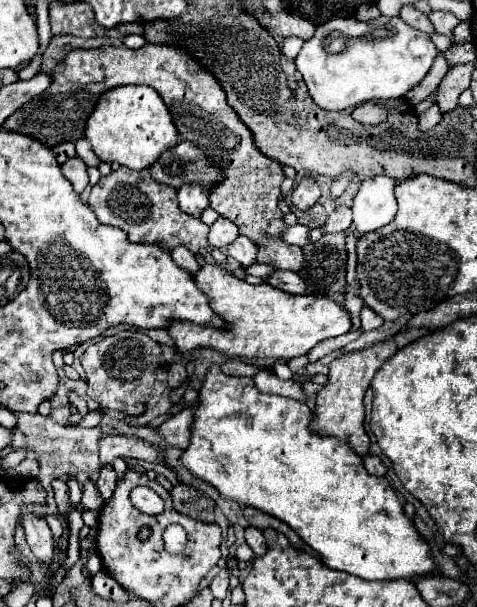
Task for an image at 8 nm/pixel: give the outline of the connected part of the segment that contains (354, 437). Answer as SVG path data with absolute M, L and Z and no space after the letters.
M406 329L406 331L400 331L400 333L396 333L384 341L378 341L370 347L364 347L364 349L352 351L352 353L344 353L338 359L334 359L330 363L330 373L328 373L330 381L318 393L318 399L316 399L312 429L318 431L320 435L334 435L334 437L346 439L360 457L364 453L368 453L370 441L368 441L368 435L364 431L364 405L362 405L364 393L366 393L374 373L382 367L382 363L386 359L390 359L398 349L406 347L408 343L412 343L412 341L416 341L428 333L434 333L434 331L432 329Z

